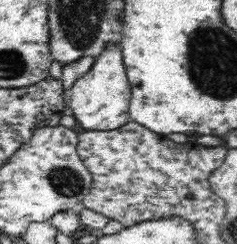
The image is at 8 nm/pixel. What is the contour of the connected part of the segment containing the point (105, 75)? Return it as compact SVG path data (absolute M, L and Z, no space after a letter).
M106 46L92 69L76 79L67 91L68 111L85 131L110 131L121 128L131 119L129 105L131 85L126 75L126 66L122 60L121 46Z

